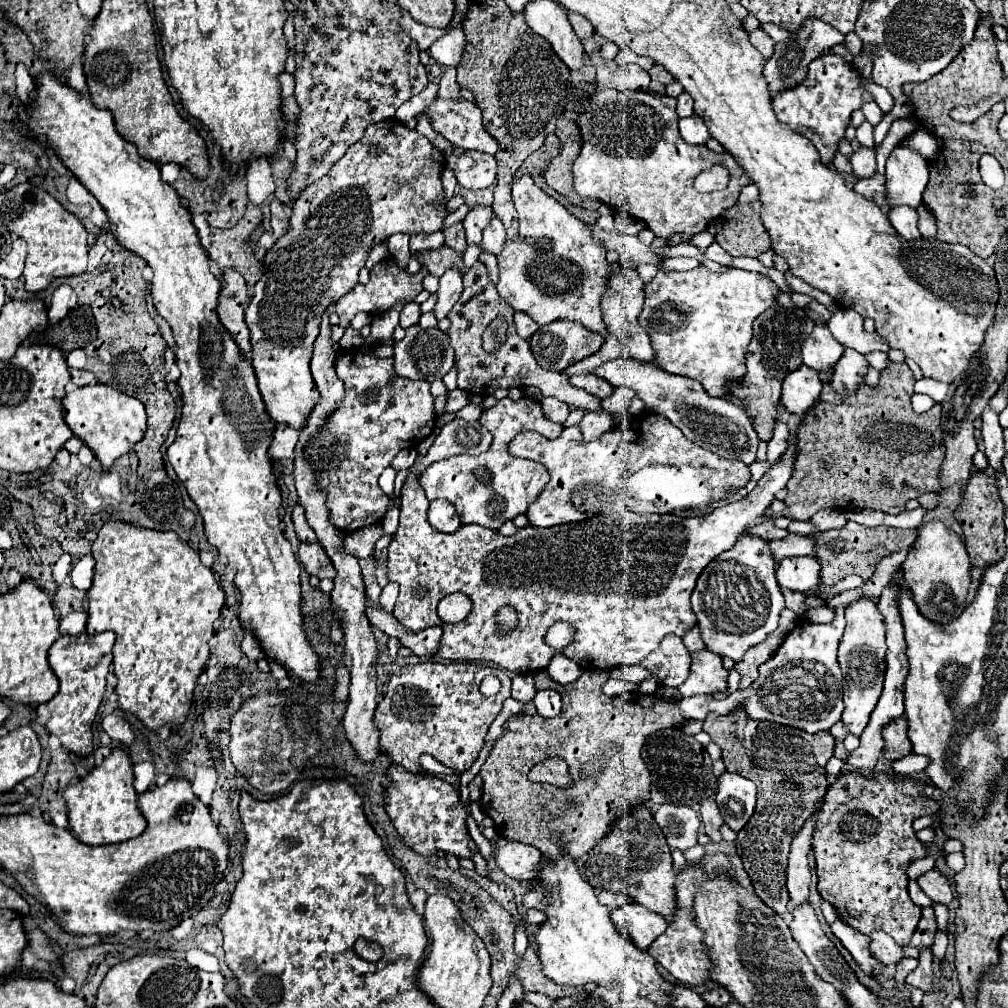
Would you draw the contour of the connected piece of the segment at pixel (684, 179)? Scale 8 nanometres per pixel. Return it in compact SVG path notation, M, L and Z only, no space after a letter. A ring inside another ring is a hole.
M599 87L591 99L591 109L577 121L583 135L583 149L573 163L575 191L581 197L627 209L665 241L677 233L693 237L705 231L721 211L737 203L741 187L751 183L729 153L719 155L705 145L689 145L681 139L675 103L677 99L667 95L657 99L645 91ZM711 165L723 165L731 173L729 187L715 193L697 193L693 179Z

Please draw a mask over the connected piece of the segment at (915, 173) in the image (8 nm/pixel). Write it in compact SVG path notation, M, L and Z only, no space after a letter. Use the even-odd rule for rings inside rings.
M897 145L887 159L887 201L895 205L921 205L921 195L929 179L929 161L915 149Z

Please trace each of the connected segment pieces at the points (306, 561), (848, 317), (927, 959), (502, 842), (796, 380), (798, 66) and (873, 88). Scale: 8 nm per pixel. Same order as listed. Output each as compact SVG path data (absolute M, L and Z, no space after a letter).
M301 543L299 545L299 559L305 565L305 571L309 575L317 575L319 579L325 579L325 577L333 579L335 577L335 567L319 543Z
M839 309L827 321L827 327L829 327L831 335L841 345L851 347L855 351L861 351L861 353L869 353L869 351L887 353L889 351L889 345L887 345L887 341L881 335L877 335L875 331L873 333L863 331L863 319L859 315L855 315L855 311Z
M923 949L919 953L919 965L905 977L907 985L913 985L917 989L921 989L923 993L931 993L933 991L933 969L931 969L931 949Z
M499 837L495 845L495 861L505 875L517 881L531 881L537 877L537 867L541 865L543 855L531 845Z
M801 365L797 371L785 377L781 403L789 413L801 417L817 401L821 387L823 383L819 379L819 373Z
M807 21L799 31L797 31L797 37L787 41L787 43L777 43L775 45L775 53L773 57L765 63L765 79L769 83L769 91L775 95L779 91L785 91L785 89L791 89L795 87L797 83L801 83L805 79L805 73L807 73L807 65L817 59L819 55L823 55L825 51L829 51L831 47L835 45L841 45L845 41L845 35L839 33L837 29L833 29L831 25L827 23L821 23L821 21Z
M867 83L865 89L875 97L875 103L879 105L879 109L881 109L883 113L889 113L889 111L891 111L891 107L893 107L893 97L891 97L883 87L879 87L877 83Z

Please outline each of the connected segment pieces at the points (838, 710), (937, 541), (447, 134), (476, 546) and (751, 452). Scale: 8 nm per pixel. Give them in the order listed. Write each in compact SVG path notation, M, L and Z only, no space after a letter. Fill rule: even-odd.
M843 607L837 609L831 623L811 623L807 619L797 621L795 629L789 631L777 653L759 667L759 677L747 689L739 689L725 699L707 699L705 695L695 695L681 699L681 711L691 719L705 719L707 713L727 715L735 713L737 707L745 709L745 715L755 721L769 721L779 725L789 725L805 733L829 731L843 713L843 675L837 663L837 645L841 641L845 627Z
M931 521L921 527L919 537L907 555L907 561L901 567L905 573L905 585L911 591L921 615L933 623L947 625L963 613L971 585L971 561L963 539L955 535L945 523Z
M437 97L423 113L431 119L433 129L439 131L455 147L461 147L465 151L475 149L489 155L497 153L499 143L487 133L487 129L483 127L481 109L471 101L445 101Z
M793 433L791 437L791 445L789 445L789 451L783 455L783 461L781 463L775 463L773 467L769 467L769 471L761 477L761 481L757 483L757 487L743 499L739 501L733 501L733 503L727 503L723 507L717 507L713 513L705 515L705 517L679 517L679 515L655 515L655 513L649 513L649 515L635 515L635 513L629 513L627 517L623 515L599 515L599 517L591 517L591 519L585 519L581 523L565 523L565 525L555 525L555 527L547 527L547 529L541 529L541 527L523 527L519 529L515 535L511 537L505 537L493 529L487 529L487 527L477 527L477 525L463 525L457 533L439 533L435 531L429 521L427 521L427 509L429 509L429 499L425 497L425 491L421 491L421 485L419 485L419 475L411 475L405 479L405 485L401 489L401 523L399 523L399 529L395 533L395 537L391 539L389 543L389 557L387 557L387 569L389 569L389 581L395 581L399 583L399 599L395 603L395 609L393 609L393 615L399 619L399 623L409 631L409 633L419 633L427 627L433 627L433 625L439 625L445 635L441 637L439 641L439 649L435 653L435 657L439 659L451 659L451 661L491 661L495 663L497 667L503 667L507 671L513 671L513 673L525 673L525 671L539 671L539 669L547 669L549 661L553 659L555 655L555 649L549 647L545 643L545 633L547 629L555 623L555 621L569 621L575 629L577 629L577 637L575 641L563 649L563 655L573 659L579 667L587 669L613 669L613 667L619 667L619 665L635 665L635 663L641 663L651 651L657 649L657 645L661 643L661 639L669 633L673 635L679 635L683 637L685 631L689 631L689 627L695 625L695 615L693 615L693 609L691 609L691 603L689 603L689 597L691 597L691 591L695 587L695 581L699 577L699 573L723 551L731 549L735 545L735 541L739 539L741 531L745 531L751 523L755 523L759 519L759 515L765 511L765 507L771 505L771 501L775 499L775 493L779 489L785 487L785 483L789 481L791 477L791 471L793 471L793 459L795 459L795 441L797 441L797 435ZM415 587L425 587L427 589L427 595L425 597L417 597L413 593ZM455 591L461 591L465 593L471 603L473 603L473 609L471 613L459 621L457 625L445 625L439 615L437 615L437 603L447 597L449 593L455 593ZM501 607L513 607L517 611L517 627L507 631L507 633L499 633L495 629L495 613L501 609Z
M629 355L603 363L601 367L595 369L595 375L609 381L613 387L619 387L619 385L631 387L637 393L637 397L643 399L647 411L667 417L675 427L683 431L683 435L689 441L717 455L723 455L725 459L741 459L745 465L751 465L755 461L759 437L753 431L753 425L745 409L741 409L739 405L727 399L717 399L707 395L701 383L689 377L671 375L667 371L661 371L653 363L641 363Z

